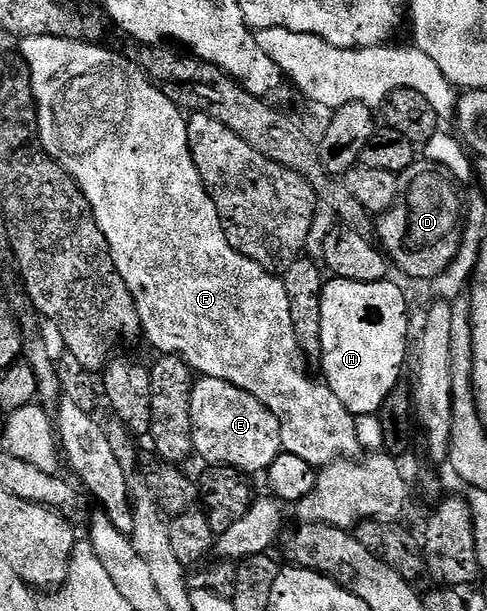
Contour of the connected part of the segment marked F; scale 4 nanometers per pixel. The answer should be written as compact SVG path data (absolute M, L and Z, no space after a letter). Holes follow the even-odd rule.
M26 37L20 42L21 57L29 64L27 76L29 86L33 92L33 104L37 107L37 139L41 143L45 154L53 161L58 161L67 171L67 175L79 187L79 191L87 199L90 211L93 212L95 223L99 231L107 239L107 247L111 251L111 259L115 263L117 273L127 283L131 295L135 299L137 320L140 332L158 350L158 354L169 354L184 359L193 370L194 374L201 377L214 377L223 379L259 399L263 407L275 415L281 432L281 448L284 452L297 455L307 463L316 467L330 465L333 461L353 459L362 452L361 444L357 438L357 418L339 403L329 386L320 380L312 381L305 370L307 358L302 353L299 343L295 339L295 327L291 327L291 303L287 300L287 287L284 280L276 272L264 269L259 263L247 259L243 254L236 253L227 239L221 226L219 211L205 190L203 179L195 167L195 159L189 150L189 136L187 135L187 117L182 106L171 103L167 95L157 85L154 85L136 65L123 59L117 53L104 49L104 44L90 43L88 41L75 41L72 37ZM56 121L69 121L66 125L53 125Z

